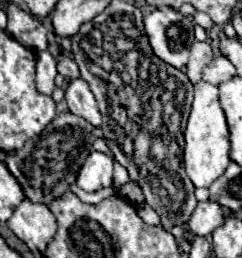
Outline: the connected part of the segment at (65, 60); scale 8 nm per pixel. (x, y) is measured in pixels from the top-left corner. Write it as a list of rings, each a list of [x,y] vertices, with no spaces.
[[[58,55],[58,73],[68,81],[74,81],[80,77],[78,65],[70,55]]]

